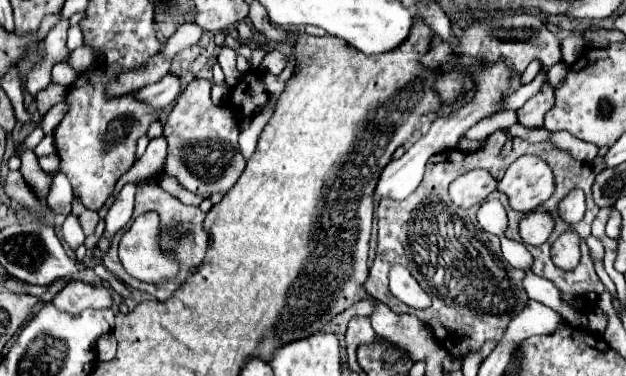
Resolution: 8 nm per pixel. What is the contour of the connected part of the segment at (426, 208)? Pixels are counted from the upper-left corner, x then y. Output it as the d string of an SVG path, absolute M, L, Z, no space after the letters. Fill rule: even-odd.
M496 131L486 139L486 149L476 151L476 153L462 153L462 151L448 151L432 157L426 165L426 175L418 189L408 195L404 201L394 201L394 199L380 199L376 215L378 215L378 255L374 259L374 265L370 269L370 275L366 279L366 291L378 299L380 303L386 303L394 313L410 313L416 315L420 321L430 323L430 325L444 325L446 331L450 333L450 345L446 345L446 351L452 357L464 359L466 355L478 351L484 341L494 339L500 341L504 335L504 329L508 327L510 319L524 309L524 291L518 285L518 279L524 277L524 271L514 269L500 253L500 239L496 235L486 233L478 221L476 221L476 211L478 207L472 209L460 209L450 201L448 195L448 185L460 177L466 171L472 169L486 169L490 175L500 181L504 177L504 171L508 165L518 159L520 155L538 155L542 157L556 181L556 191L548 201L556 201L556 211L558 211L558 201L570 193L572 189L582 189L586 193L586 213L580 223L576 223L576 231L582 237L582 259L580 265L572 271L562 271L552 263L550 257L550 247L556 241L556 237L562 235L570 225L556 215L556 229L548 237L546 243L540 247L528 245L532 257L536 259L536 267L544 267L544 271L554 271L554 285L560 287L564 293L564 299L575 310L587 312L597 305L598 297L605 291L605 286L598 279L592 259L590 259L590 249L586 245L586 237L590 235L590 225L598 213L598 207L592 201L592 183L594 183L594 171L592 167L588 169L586 163L576 161L570 157L568 151L562 151L554 147L550 141L544 143L528 143L524 139L512 139L512 153L502 159L500 151L506 143L504 131ZM392 265L406 265L412 269L414 277L422 283L422 287L428 291L432 297L432 307L428 309L412 309L404 303L400 303L394 295L388 291L388 271Z

